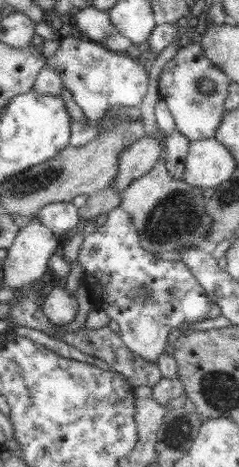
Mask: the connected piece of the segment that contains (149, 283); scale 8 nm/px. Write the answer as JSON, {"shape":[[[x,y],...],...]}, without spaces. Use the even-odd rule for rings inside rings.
{"shape":[[[120,206],[108,212],[105,224],[96,229],[85,238],[78,252],[78,263],[85,272],[82,283],[89,284],[101,292],[97,296],[101,300],[100,308],[107,313],[110,320],[116,320],[119,324],[118,334],[127,348],[142,356],[147,362],[156,362],[158,356],[164,353],[165,346],[169,344],[167,336],[171,328],[177,328],[183,322],[194,323],[208,318],[211,302],[207,293],[186,264],[180,260],[168,261],[155,257],[153,253],[143,249],[131,217]]]}

